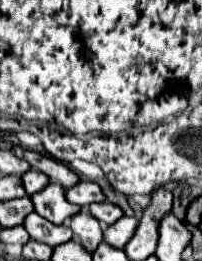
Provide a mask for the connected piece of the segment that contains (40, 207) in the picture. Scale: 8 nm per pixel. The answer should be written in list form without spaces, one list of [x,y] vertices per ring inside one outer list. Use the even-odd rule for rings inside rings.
[[[49,183],[41,195],[33,195],[31,199],[35,203],[35,211],[55,225],[63,225],[67,219],[81,211],[81,207],[67,201],[65,189],[57,187],[57,183]]]

